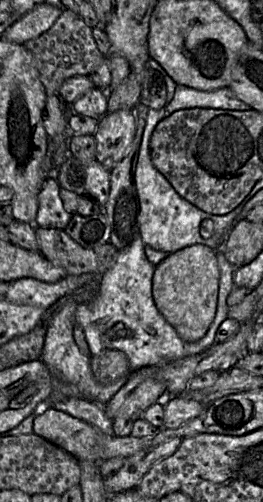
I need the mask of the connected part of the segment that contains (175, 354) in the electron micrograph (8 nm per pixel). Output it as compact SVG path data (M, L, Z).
M139 236L128 248L119 251L113 266L100 277L98 295L89 303L79 303L75 313L75 323L78 323L85 333L90 351L89 357L105 349L120 350L127 356L132 372L143 367L164 365L199 354L217 343L216 332L228 317L229 307L226 301L234 288L235 267L225 259L222 252L217 252L220 279L215 317L202 339L186 342L179 337L155 305L152 296L152 277L155 266L148 261L144 248L145 245Z

